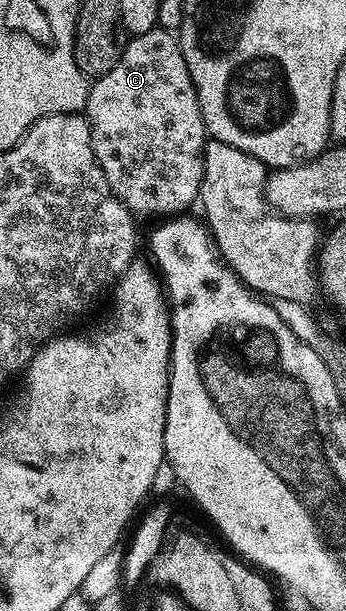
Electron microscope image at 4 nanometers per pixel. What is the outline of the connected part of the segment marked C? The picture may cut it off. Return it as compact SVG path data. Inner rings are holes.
M153 28L148 30L148 34L140 34L139 36L130 36L125 41L120 58L116 62L116 66L112 66L112 70L108 70L108 74L97 77L91 83L90 93L86 99L86 107L84 115L90 133L92 134L92 150L96 154L96 162L100 166L100 170L104 170L104 178L108 182L108 186L112 190L112 194L116 194L116 198L124 205L135 217L141 216L162 216L158 218L173 218L179 214L185 213L190 203L198 200L198 191L202 185L204 178L204 152L206 150L206 141L208 133L206 131L206 123L202 117L200 110L200 102L198 101L198 91L192 82L192 74L188 74L188 62L184 62L184 54L179 37L172 32L166 32L163 28Z

